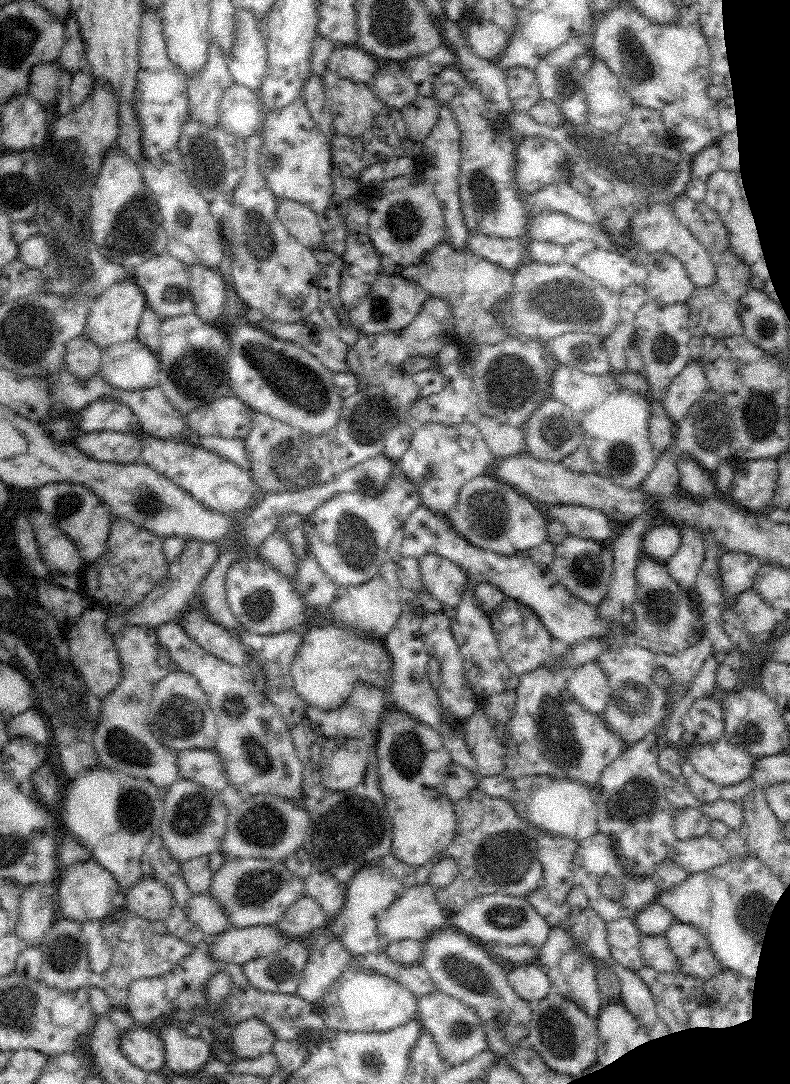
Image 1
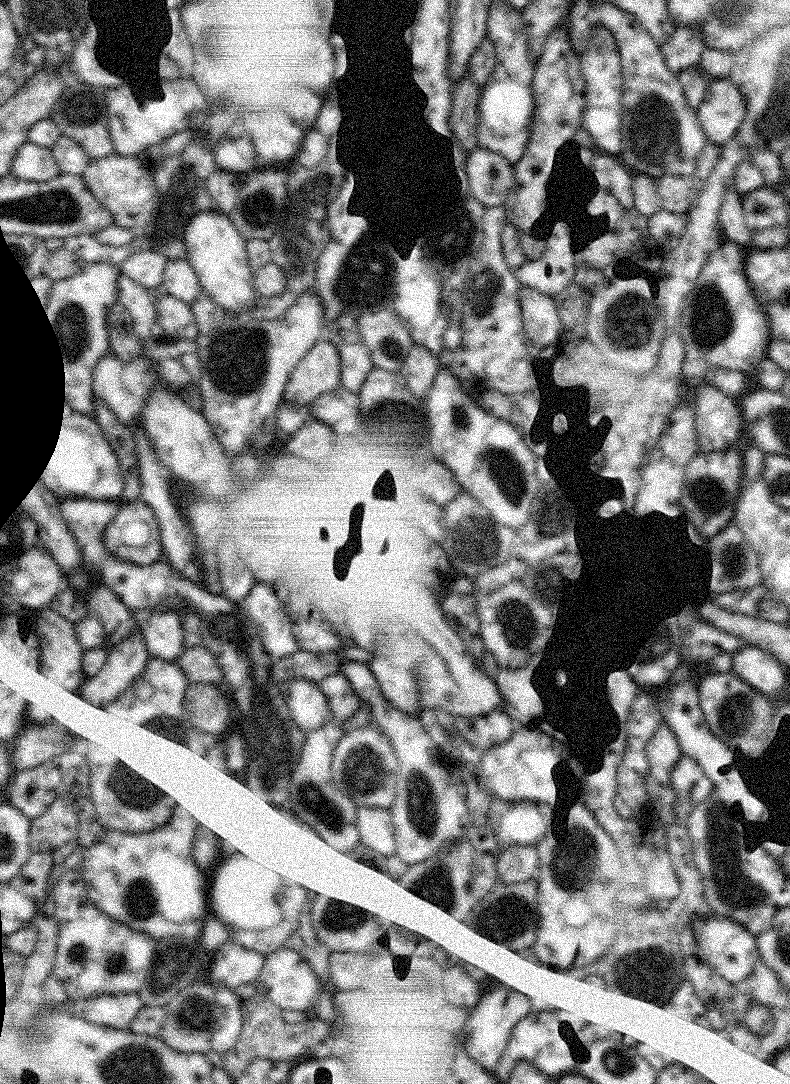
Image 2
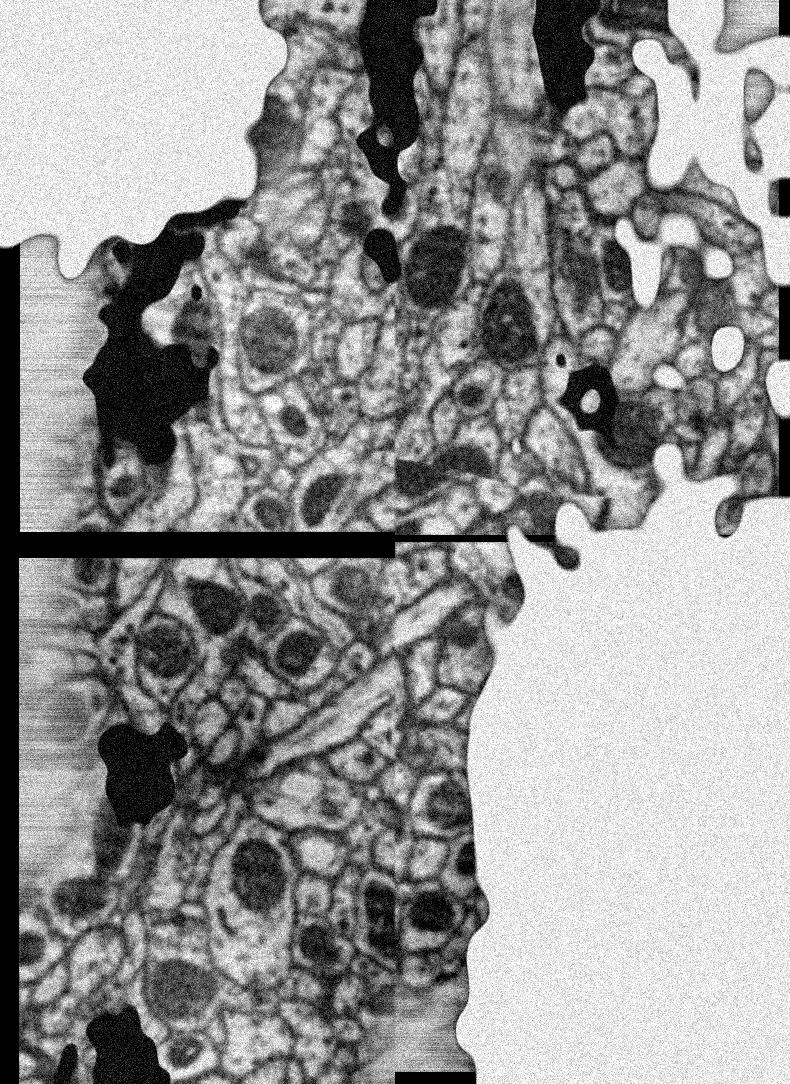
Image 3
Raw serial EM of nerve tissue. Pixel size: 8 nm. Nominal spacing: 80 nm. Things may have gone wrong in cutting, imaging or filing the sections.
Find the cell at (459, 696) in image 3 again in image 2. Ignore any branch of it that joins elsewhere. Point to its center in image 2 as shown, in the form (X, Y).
(399, 685)

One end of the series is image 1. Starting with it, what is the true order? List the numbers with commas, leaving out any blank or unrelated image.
1, 2, 3

